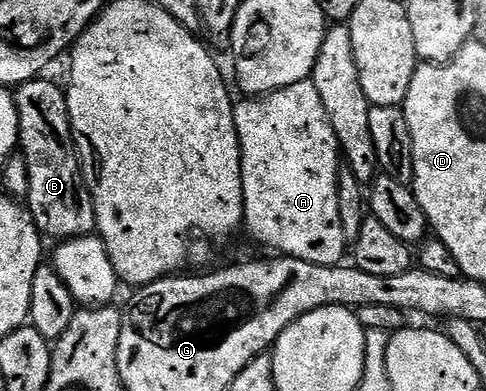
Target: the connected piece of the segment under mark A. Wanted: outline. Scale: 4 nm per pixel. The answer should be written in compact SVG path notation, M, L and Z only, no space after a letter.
M312 79L294 82L294 86L286 86L277 92L269 92L267 96L244 98L235 105L234 122L238 130L240 143L240 161L242 162L242 190L244 191L244 223L243 227L260 244L273 248L273 253L281 256L293 256L302 262L314 262L314 266L337 266L346 251L342 222L338 218L338 174L342 167L342 157L338 138L334 134L334 126L330 126L330 118L326 118L326 106L322 106L322 98L314 86Z

